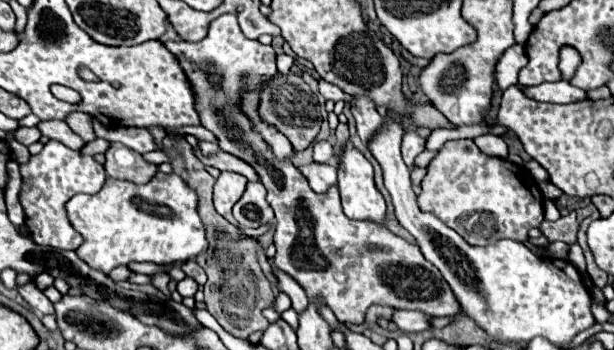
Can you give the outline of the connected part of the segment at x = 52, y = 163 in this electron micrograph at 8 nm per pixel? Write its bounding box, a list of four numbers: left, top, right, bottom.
[20,142,104,250]

